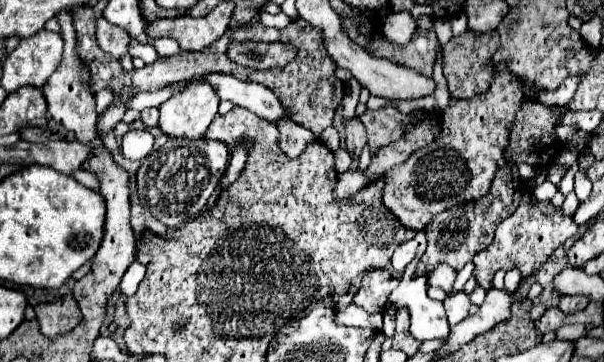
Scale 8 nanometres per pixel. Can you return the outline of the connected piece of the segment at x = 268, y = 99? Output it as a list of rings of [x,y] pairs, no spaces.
[[[205,73],[201,77],[195,77],[189,81],[177,81],[167,87],[171,87],[171,91],[177,93],[177,91],[183,91],[187,83],[197,83],[197,81],[207,81],[215,89],[221,101],[229,99],[235,105],[241,105],[253,111],[257,117],[267,119],[271,123],[289,117],[289,109],[281,103],[279,97],[275,97],[275,93],[269,87],[261,83],[253,83],[253,81],[239,81],[237,77],[225,75],[225,73]]]

